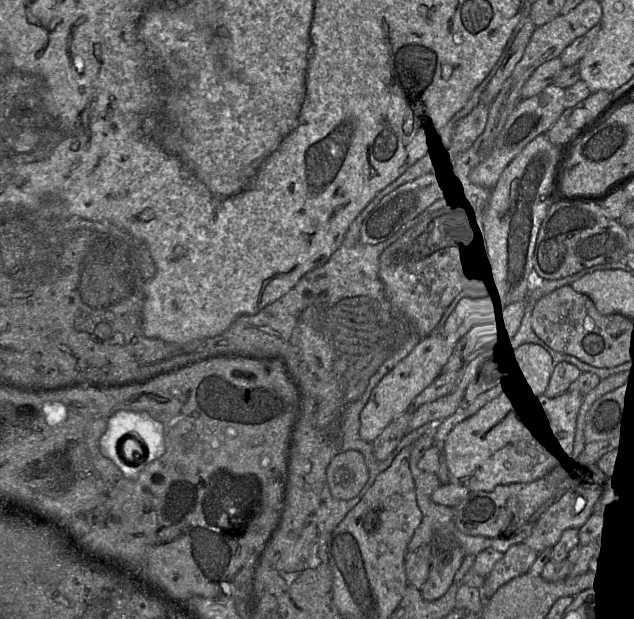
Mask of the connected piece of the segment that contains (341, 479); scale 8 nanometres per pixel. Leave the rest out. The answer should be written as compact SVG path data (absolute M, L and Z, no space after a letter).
M357 450L336 455L329 462L326 473L332 495L342 500L358 495L369 479L365 458Z

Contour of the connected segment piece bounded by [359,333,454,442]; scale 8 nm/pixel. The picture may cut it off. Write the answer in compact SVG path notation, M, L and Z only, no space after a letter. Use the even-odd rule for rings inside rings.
M431 333L420 340L414 349L389 371L372 389L360 413L359 437L372 442L383 429L413 406L414 398L431 385L441 374L454 350L438 333Z

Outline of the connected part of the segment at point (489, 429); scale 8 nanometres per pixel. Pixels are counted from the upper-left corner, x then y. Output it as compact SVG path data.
M513 390L497 396L474 415L457 424L447 436L443 456L450 484L466 487L469 492L490 492L497 486L530 483L544 478L572 444L583 397L569 391L549 397L544 390Z

